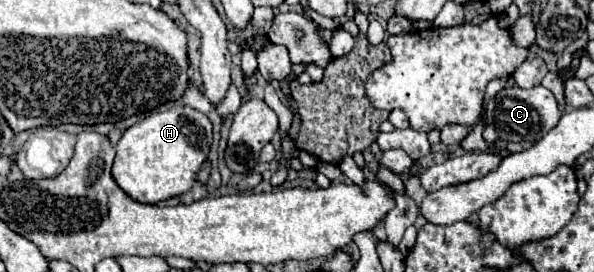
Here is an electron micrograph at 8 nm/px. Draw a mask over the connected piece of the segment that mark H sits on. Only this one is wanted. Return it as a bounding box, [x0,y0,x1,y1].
[112,106,212,204]

